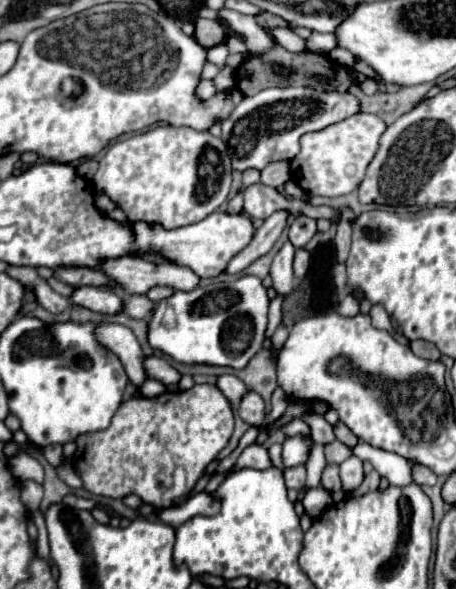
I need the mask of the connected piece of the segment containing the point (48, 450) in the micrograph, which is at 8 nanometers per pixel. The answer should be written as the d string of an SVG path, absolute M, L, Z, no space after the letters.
M51 444L51 446L45 446L43 456L47 458L47 462L49 462L51 466L59 466L59 464L61 464L61 444Z

